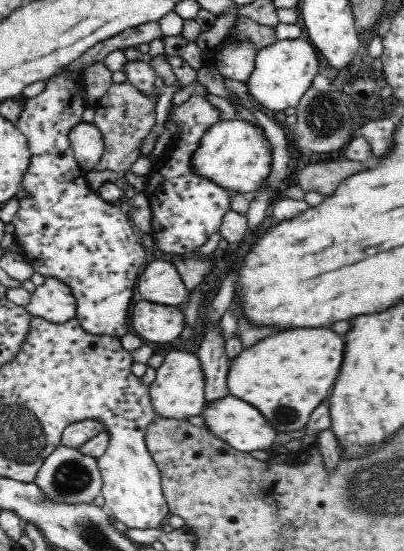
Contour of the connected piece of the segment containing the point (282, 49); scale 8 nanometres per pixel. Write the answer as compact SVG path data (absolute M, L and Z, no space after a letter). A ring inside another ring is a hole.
M304 39L277 41L257 52L254 71L243 84L254 100L269 110L284 111L296 107L320 72L320 58L316 53L314 46Z

